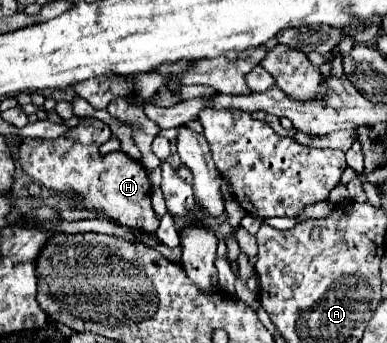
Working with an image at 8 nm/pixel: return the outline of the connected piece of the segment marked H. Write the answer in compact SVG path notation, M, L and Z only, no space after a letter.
M79 118L79 124L75 128L69 128L65 136L59 138L25 138L19 148L19 162L25 174L29 174L37 184L55 190L55 192L71 192L77 194L81 202L73 202L75 208L89 210L103 214L105 218L111 218L119 224L143 228L149 234L153 234L159 228L159 218L151 206L151 182L149 172L141 162L131 160L125 152L109 152L101 154L99 146L105 144L105 136L111 136L111 130L107 124L103 124L97 118Z

